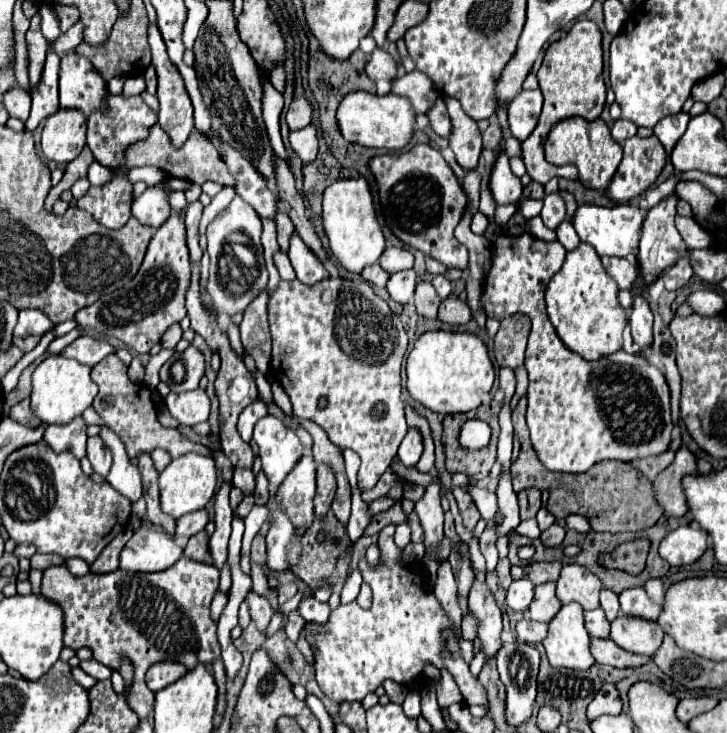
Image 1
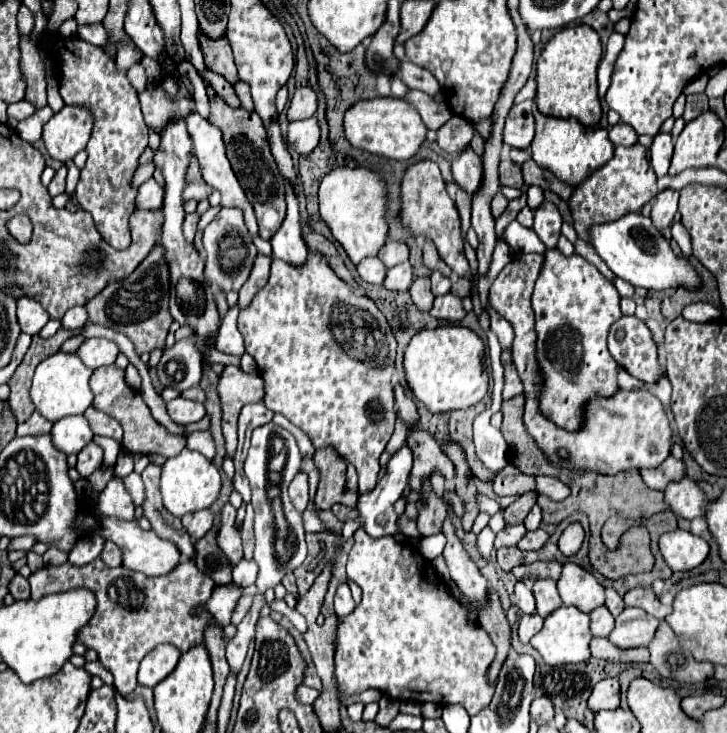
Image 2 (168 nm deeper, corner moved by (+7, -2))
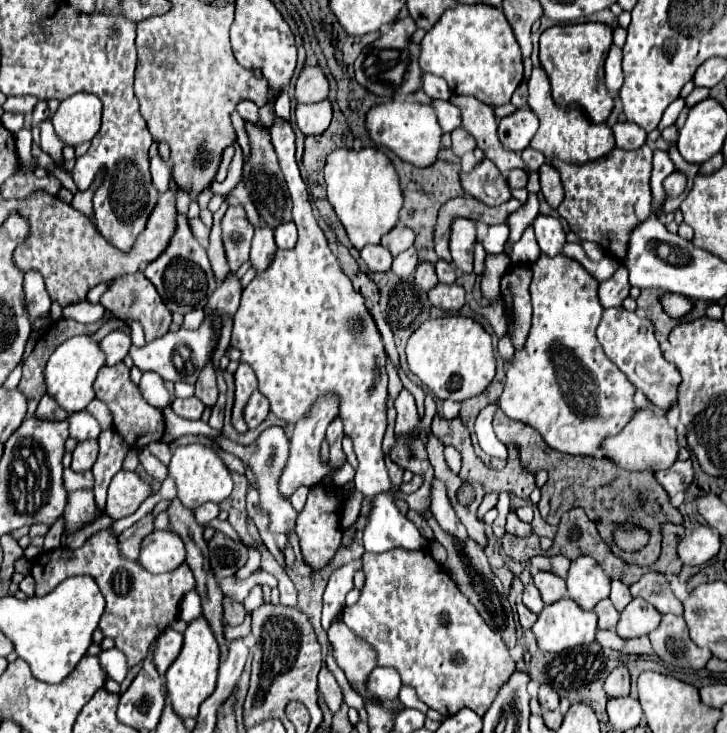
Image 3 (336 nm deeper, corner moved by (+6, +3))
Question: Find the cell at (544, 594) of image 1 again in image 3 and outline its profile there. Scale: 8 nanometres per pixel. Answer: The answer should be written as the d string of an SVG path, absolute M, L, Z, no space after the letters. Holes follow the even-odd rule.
M536 571L532 575L534 585L538 587L538 591L542 593L542 601L544 605L552 605L558 599L562 599L566 595L566 581L554 573L548 571Z

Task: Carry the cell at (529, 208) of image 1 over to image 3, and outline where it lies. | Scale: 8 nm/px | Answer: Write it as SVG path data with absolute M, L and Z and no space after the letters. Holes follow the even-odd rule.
M528 225L526 231L522 233L520 241L514 243L514 247L510 251L510 259L512 259L512 263L532 265L538 259L538 255L540 255L540 247L538 247L538 243L534 239L534 229Z

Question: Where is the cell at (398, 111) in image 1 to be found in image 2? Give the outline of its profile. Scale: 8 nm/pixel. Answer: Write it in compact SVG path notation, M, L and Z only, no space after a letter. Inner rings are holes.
M373 98L361 100L345 112L345 136L355 148L393 160L409 160L425 142L427 126L423 124L419 112L407 100Z

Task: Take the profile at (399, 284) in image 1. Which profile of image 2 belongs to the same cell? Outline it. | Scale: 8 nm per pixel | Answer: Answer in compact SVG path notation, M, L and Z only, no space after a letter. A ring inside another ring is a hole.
M409 262L397 264L391 270L387 270L385 288L389 288L389 290L409 290L411 282L413 282L413 274L411 274L411 264Z

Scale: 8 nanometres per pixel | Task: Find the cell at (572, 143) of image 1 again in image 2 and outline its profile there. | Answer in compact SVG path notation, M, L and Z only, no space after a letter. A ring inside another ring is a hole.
M535 108L535 124L537 124L537 134L535 134L535 140L531 142L533 160L547 170L549 170L549 164L557 164L555 168L551 166L551 172L559 180L567 182L569 186L577 186L585 176L601 168L603 164L607 164L613 156L611 140L605 128L599 128L599 126L589 128L575 118L543 116L537 108Z

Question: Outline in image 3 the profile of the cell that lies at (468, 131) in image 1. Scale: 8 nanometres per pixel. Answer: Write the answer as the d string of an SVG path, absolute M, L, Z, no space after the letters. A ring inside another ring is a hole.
M488 159L478 163L470 173L462 171L460 183L466 193L470 193L472 197L476 197L478 201L482 201L490 207L502 205L510 199L510 187L506 183L506 177L500 171L496 171L496 167L492 167L492 163ZM486 187L494 187L498 191L498 197L490 197L486 193Z

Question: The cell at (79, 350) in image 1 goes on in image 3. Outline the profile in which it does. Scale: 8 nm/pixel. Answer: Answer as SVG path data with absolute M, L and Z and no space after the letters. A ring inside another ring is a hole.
M112 331L100 341L100 349L106 353L106 365L116 365L120 363L130 349L132 341L126 333L122 331Z

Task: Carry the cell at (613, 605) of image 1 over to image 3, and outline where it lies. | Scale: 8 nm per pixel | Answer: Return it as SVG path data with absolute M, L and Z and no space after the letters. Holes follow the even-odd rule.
M612 581L610 601L614 603L614 607L616 607L618 611L622 611L622 609L624 609L624 607L630 603L630 599L632 599L632 595L630 595L628 587L626 587L624 583L620 583L620 581Z

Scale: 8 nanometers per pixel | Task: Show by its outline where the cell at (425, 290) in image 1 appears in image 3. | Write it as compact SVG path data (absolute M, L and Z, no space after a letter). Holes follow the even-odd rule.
M420 263L414 271L414 281L424 289L424 291L430 291L438 285L438 279L436 279L436 273L434 273L434 265L430 263Z

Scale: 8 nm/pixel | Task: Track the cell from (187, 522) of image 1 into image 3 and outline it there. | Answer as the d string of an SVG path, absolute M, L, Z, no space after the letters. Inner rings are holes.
M204 503L204 505L200 505L198 509L194 509L194 517L196 517L196 523L200 525L200 527L206 527L212 519L216 519L218 517L218 505L216 503Z

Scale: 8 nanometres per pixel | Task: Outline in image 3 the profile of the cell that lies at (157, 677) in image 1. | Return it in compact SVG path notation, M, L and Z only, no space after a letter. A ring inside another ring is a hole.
M164 631L164 635L160 635L160 639L156 641L156 649L154 649L154 665L160 673L160 677L164 677L166 669L174 663L174 659L178 657L182 649L182 635L178 631Z

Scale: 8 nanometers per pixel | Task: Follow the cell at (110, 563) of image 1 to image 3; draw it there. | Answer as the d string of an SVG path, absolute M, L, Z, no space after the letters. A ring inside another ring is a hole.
M148 513L144 519L140 519L138 523L134 523L130 529L126 529L124 533L120 533L118 537L118 549L126 559L138 559L138 551L140 551L140 539L144 539L144 535L148 535L152 531L152 521L154 517Z

